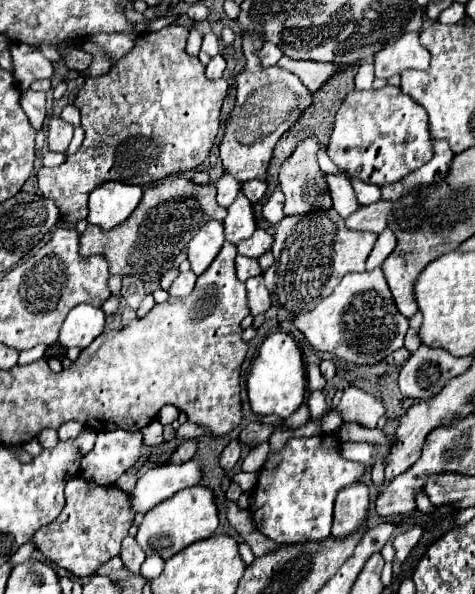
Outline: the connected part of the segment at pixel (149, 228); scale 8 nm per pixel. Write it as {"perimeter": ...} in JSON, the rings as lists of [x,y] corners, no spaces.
{"perimeter":[[[169,176],[159,180],[159,184],[149,186],[143,192],[139,208],[119,226],[103,230],[99,226],[87,224],[87,230],[81,234],[83,256],[103,254],[109,260],[111,274],[121,276],[139,276],[143,282],[161,280],[161,276],[173,266],[177,254],[181,254],[189,240],[205,226],[209,220],[223,222],[225,208],[215,200],[217,188],[213,182],[195,184],[185,176]]]}

